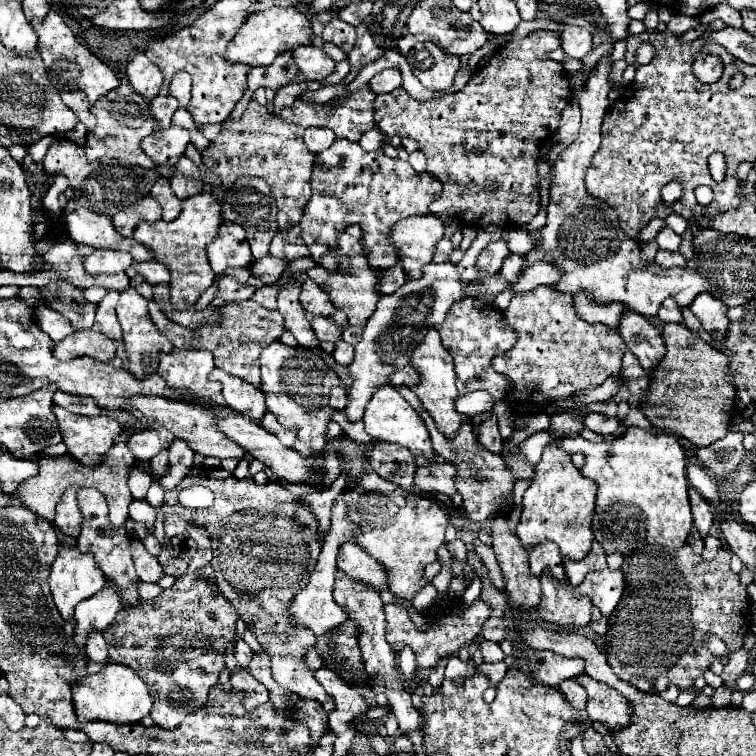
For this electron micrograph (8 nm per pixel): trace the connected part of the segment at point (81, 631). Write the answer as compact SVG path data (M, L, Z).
M107 583L93 599L85 599L83 603L79 603L75 607L75 639L79 647L85 645L89 631L103 631L105 627L109 627L123 607L123 599L113 583Z

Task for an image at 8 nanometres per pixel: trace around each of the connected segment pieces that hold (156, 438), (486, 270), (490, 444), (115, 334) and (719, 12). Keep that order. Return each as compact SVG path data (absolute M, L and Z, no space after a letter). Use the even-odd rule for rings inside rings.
M165 427L159 429L141 429L135 431L129 441L127 447L131 449L131 453L135 455L135 459L139 461L149 461L153 459L163 447L169 447L173 443L173 435L171 431L167 431Z
M503 239L489 243L489 245L481 251L481 255L479 255L479 261L477 261L479 273L481 273L483 277L487 277L487 275L491 275L491 273L497 273L497 271L501 269L503 261L505 261L509 255L511 255L511 251L509 251L509 247L507 247L507 243L505 243Z
M491 415L487 421L483 421L477 429L477 437L479 441L485 445L487 451L491 453L501 453L503 447L503 439L499 435L499 425L497 425L497 417Z
M109 291L103 301L97 305L97 315L95 315L95 325L93 329L107 335L109 339L121 339L121 327L115 315L115 305L119 299L119 291Z
M719 4L715 8L710 9L702 16L700 16L700 22L710 23L715 19L723 20L728 26L735 28L742 28L743 21L740 15L740 12L736 9L730 7L727 4Z

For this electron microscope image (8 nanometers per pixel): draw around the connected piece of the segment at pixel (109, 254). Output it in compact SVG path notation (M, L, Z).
M95 249L91 255L85 257L85 271L89 275L119 273L119 271L125 271L131 263L133 263L133 259L131 259L131 255L127 255L127 251Z

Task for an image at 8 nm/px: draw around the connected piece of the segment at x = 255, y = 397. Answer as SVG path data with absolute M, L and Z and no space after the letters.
M217 367L211 371L209 379L223 383L223 391L221 391L223 399L233 411L237 411L249 419L257 419L257 421L263 419L263 415L267 411L265 393L259 387L255 387L235 375L229 375Z

